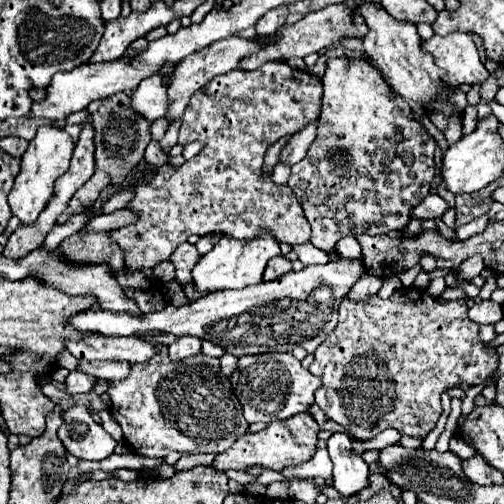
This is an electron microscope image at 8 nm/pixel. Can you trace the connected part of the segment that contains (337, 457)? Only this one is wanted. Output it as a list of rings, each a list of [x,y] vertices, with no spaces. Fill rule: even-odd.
[[[335,432],[327,440],[327,452],[335,464],[333,488],[345,500],[369,486],[369,468],[363,458],[353,456],[351,438],[345,432]]]

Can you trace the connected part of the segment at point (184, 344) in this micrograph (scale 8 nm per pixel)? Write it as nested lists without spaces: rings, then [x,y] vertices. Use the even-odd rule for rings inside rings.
[[[181,336],[173,344],[169,344],[171,360],[183,360],[187,356],[195,356],[201,352],[201,340],[197,336]]]

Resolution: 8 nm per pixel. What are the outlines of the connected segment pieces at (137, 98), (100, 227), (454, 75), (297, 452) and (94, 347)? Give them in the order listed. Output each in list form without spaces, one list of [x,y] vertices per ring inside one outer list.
[[[155,74],[143,80],[135,92],[131,92],[131,108],[147,120],[157,120],[167,112],[167,78]]]
[[[123,208],[113,214],[95,216],[93,222],[87,226],[87,230],[89,232],[107,232],[107,230],[115,230],[115,228],[121,228],[121,226],[127,226],[133,222],[135,222],[135,214],[131,214],[127,208]]]
[[[453,32],[449,36],[433,36],[431,40],[423,42],[423,50],[433,54],[435,64],[443,68],[447,74],[443,82],[457,88],[461,84],[483,84],[489,78],[475,42],[469,34]]]
[[[307,412],[291,416],[285,422],[271,422],[261,432],[243,434],[227,452],[219,454],[213,460],[211,466],[217,468],[217,472],[227,472],[231,468],[245,470],[245,468],[251,468],[251,466],[261,466],[265,470],[281,472],[281,468],[299,466],[299,464],[303,464],[303,462],[313,458],[315,444],[317,444],[317,432],[319,432],[319,426]]]
[[[91,334],[79,340],[67,340],[65,348],[79,360],[127,360],[127,362],[145,362],[155,354],[155,344],[129,338],[107,338]]]

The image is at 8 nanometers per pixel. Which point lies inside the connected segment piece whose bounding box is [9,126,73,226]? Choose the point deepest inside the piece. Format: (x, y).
(48, 155)

